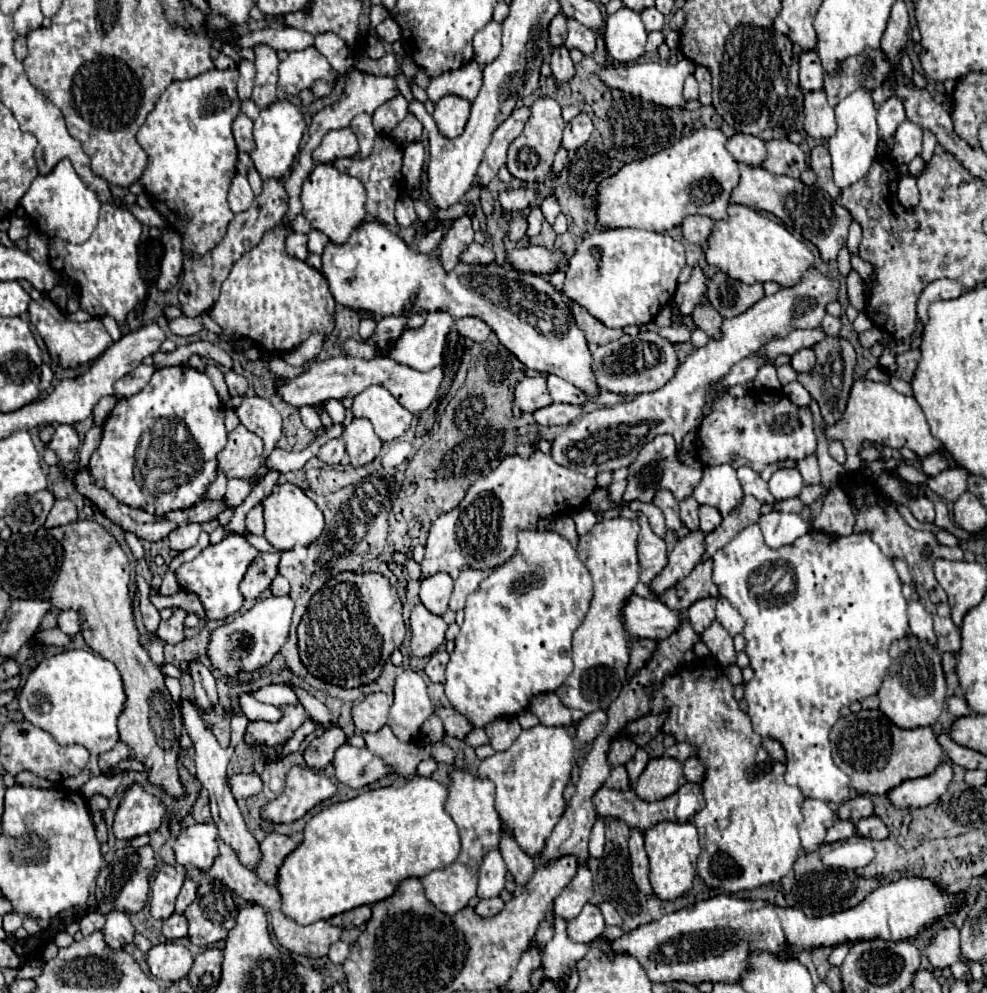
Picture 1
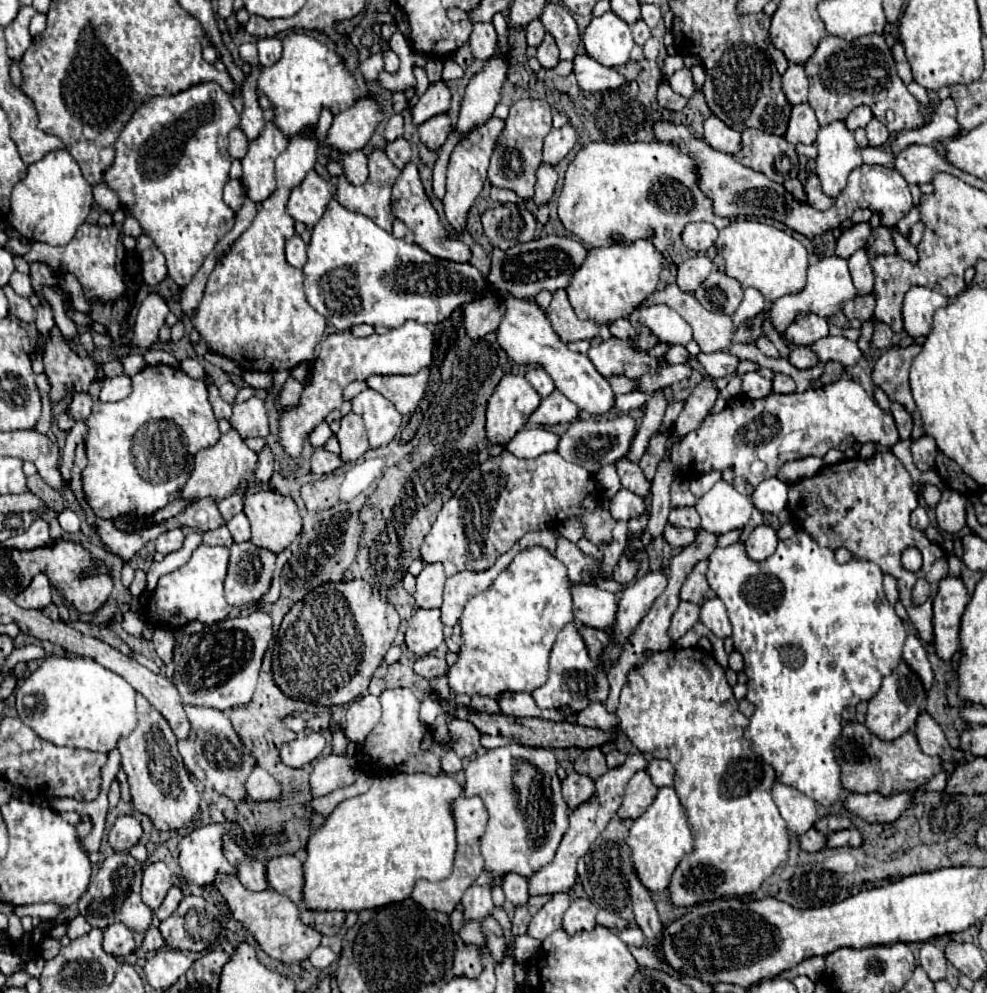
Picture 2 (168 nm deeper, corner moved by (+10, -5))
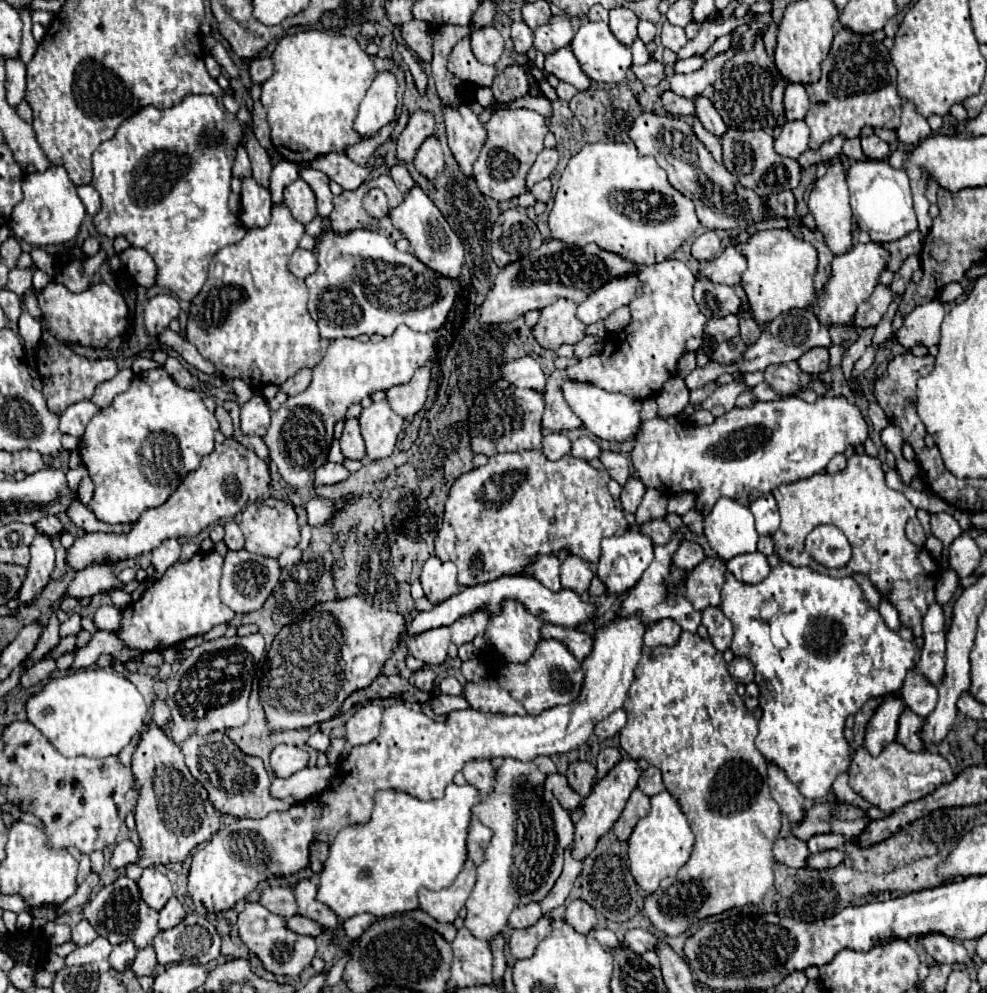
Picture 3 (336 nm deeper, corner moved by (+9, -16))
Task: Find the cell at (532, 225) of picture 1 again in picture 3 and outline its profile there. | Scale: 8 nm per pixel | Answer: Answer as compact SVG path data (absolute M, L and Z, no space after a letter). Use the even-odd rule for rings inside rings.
M496 110L494 116L486 122L486 128L488 128L488 140L474 164L474 178L476 178L476 184L480 188L480 192L488 198L494 198L494 200L512 200L520 194L524 194L528 188L526 188L526 176L536 160L536 156L544 150L544 138L548 134L548 126L546 126L546 118L540 116L538 112L534 110Z

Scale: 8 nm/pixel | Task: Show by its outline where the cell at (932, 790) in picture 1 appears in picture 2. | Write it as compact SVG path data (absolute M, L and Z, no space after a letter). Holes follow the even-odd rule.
M913 791L891 797L883 797L879 793L849 793L843 801L843 807L867 823L893 823L913 803L911 797Z

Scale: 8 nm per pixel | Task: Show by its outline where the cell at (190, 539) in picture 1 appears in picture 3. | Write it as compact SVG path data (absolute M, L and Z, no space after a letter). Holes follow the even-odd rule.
M170 538L170 540L164 540L156 550L152 550L152 564L156 568L156 578L160 578L170 566L174 566L178 562L178 556L180 556L180 542Z

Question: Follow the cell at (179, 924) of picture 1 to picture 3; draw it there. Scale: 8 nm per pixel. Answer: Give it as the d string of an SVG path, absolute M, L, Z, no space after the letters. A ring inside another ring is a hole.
M146 946L146 948L138 950L136 960L134 960L134 964L132 964L132 970L134 970L136 976L150 976L150 974L154 972L156 964L158 964L158 960L156 960L154 948L152 948L152 946Z

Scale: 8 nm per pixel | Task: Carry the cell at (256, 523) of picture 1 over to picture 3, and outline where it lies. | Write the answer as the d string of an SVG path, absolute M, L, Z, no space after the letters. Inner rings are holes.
M226 522L224 530L226 530L224 542L226 542L228 550L242 550L244 548L244 534L242 534L240 526L236 522Z

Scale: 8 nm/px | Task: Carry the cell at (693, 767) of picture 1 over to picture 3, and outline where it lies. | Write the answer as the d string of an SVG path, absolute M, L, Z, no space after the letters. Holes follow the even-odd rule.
M650 766L648 770L642 772L640 780L638 780L638 788L648 794L648 796L654 796L654 794L660 794L664 790L664 782L662 782L662 772L654 766Z

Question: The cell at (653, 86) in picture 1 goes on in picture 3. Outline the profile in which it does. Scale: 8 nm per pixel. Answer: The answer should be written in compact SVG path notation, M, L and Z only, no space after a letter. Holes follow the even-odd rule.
M562 48L560 52L548 54L546 72L554 74L562 82L572 84L576 90L590 90L594 86L594 80L582 70L570 48Z

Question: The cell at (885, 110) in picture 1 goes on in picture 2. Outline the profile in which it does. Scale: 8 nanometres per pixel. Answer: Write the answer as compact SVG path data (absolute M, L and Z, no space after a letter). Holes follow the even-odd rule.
M875 117L869 121L865 131L867 131L867 141L869 141L871 147L881 147L881 145L885 145L889 141L887 127L879 119L875 119Z

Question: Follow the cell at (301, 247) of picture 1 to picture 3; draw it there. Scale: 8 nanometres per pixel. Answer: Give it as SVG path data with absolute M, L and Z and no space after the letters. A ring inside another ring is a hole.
M298 248L298 250L292 254L288 268L290 268L290 272L292 272L294 276L298 276L298 278L306 278L306 276L310 276L312 272L316 272L318 262L316 262L314 252Z

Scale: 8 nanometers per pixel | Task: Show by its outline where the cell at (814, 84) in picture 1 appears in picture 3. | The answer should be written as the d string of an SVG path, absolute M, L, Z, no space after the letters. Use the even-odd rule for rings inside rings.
M788 82L786 92L784 92L784 108L786 108L786 118L788 120L804 120L810 100L804 90L804 84L798 82Z

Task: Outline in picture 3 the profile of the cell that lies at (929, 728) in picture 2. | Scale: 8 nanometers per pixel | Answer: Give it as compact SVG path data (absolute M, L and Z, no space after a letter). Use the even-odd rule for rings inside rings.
M904 710L904 716L900 716L900 728L898 728L898 736L896 740L900 744L904 744L910 752L924 752L928 750L928 746L924 744L920 732L924 726L924 718L914 714L912 710Z

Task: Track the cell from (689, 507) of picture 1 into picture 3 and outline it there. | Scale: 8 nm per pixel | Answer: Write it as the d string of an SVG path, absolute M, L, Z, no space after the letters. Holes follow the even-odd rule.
M682 540L680 548L678 548L676 554L672 556L672 562L674 562L678 568L686 570L686 572L694 570L694 568L696 568L700 562L704 562L704 560L706 560L704 548L702 548L698 542L690 542L690 540Z

